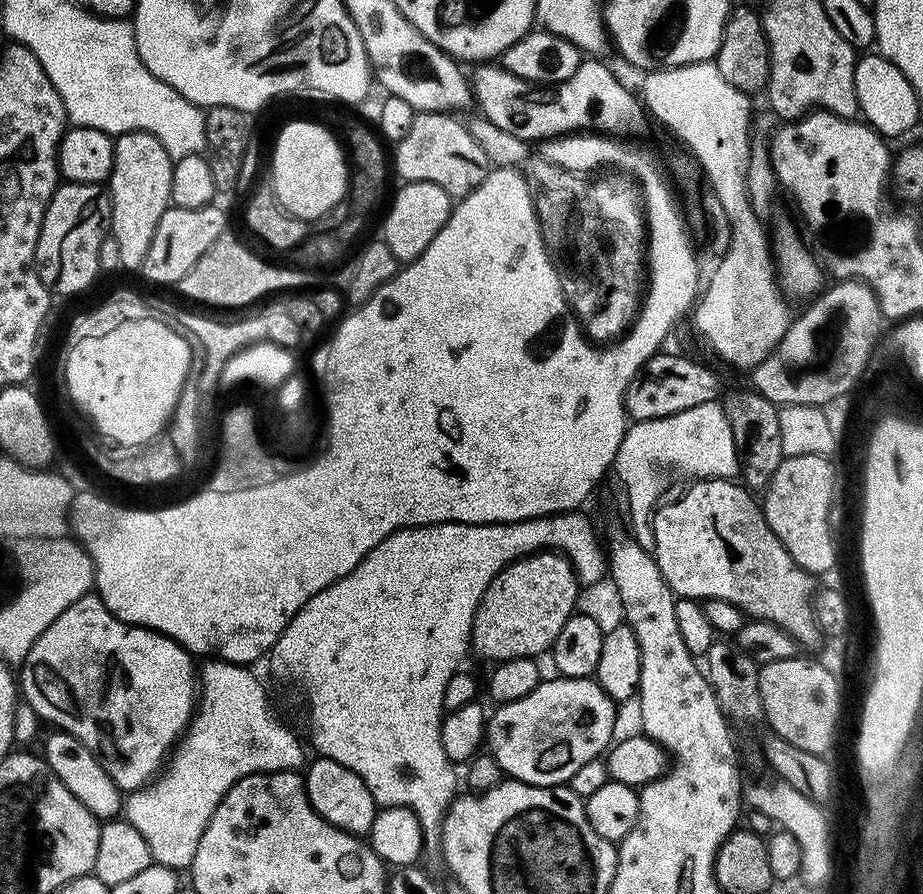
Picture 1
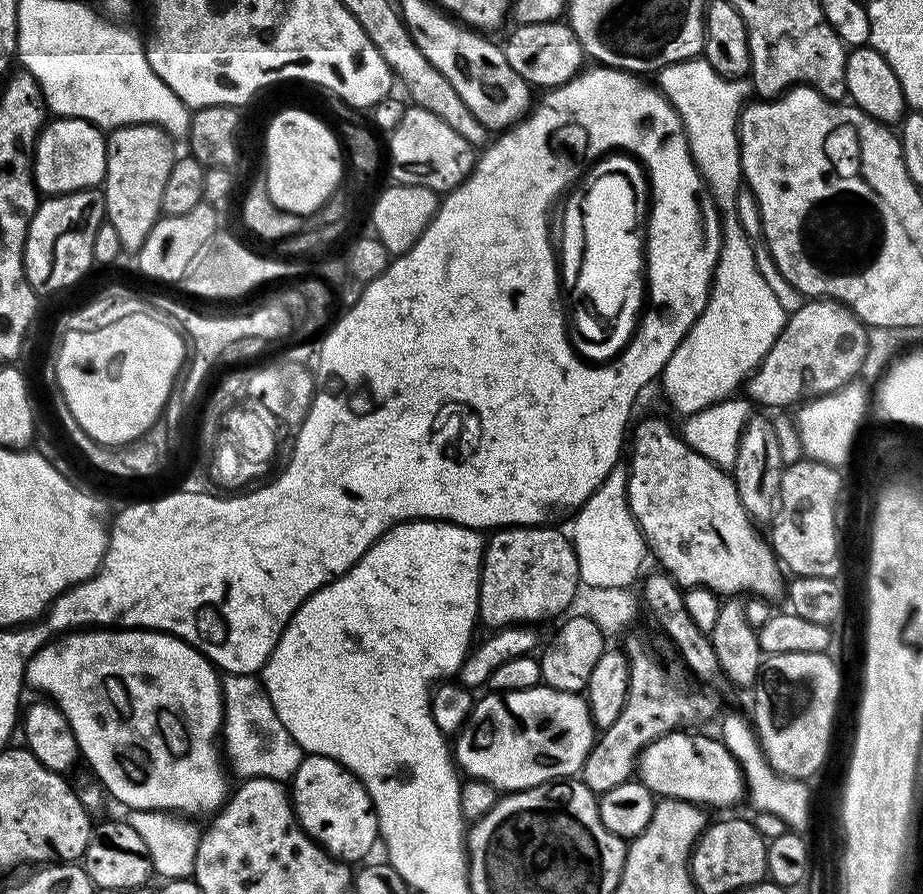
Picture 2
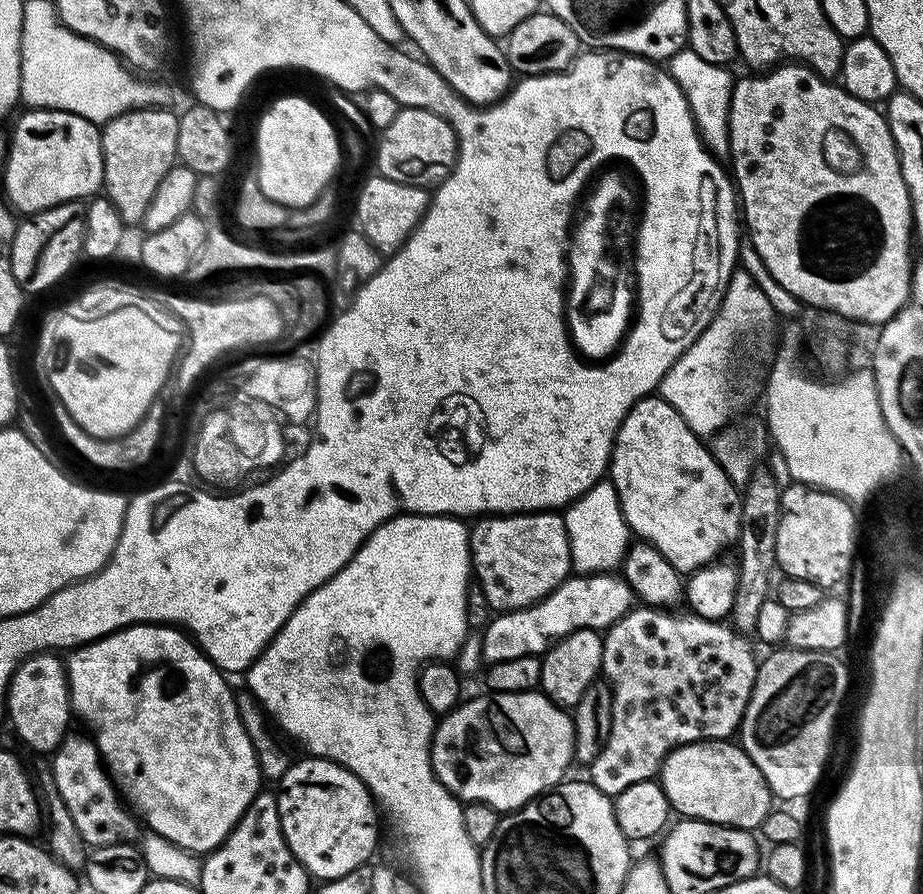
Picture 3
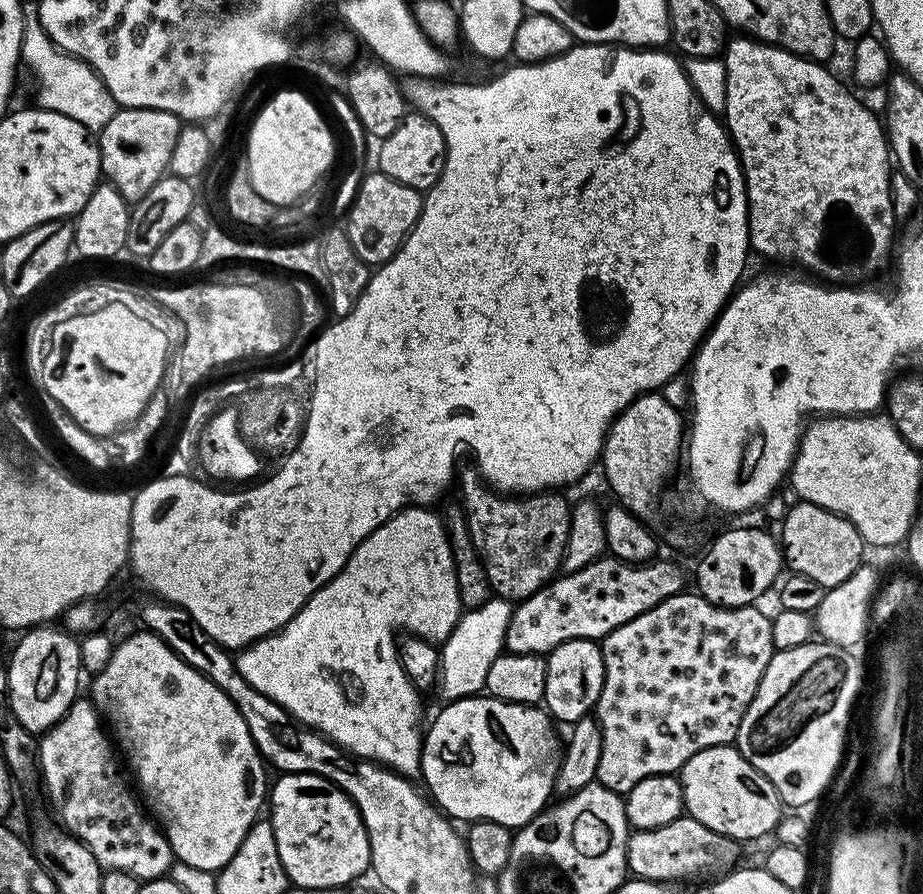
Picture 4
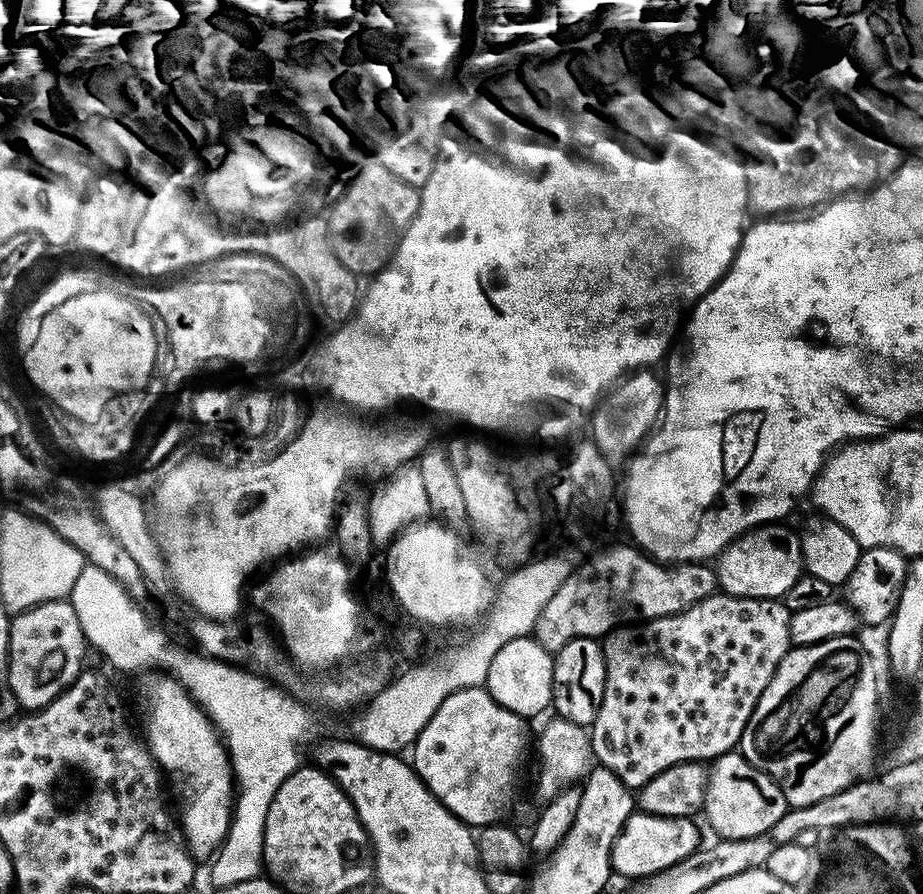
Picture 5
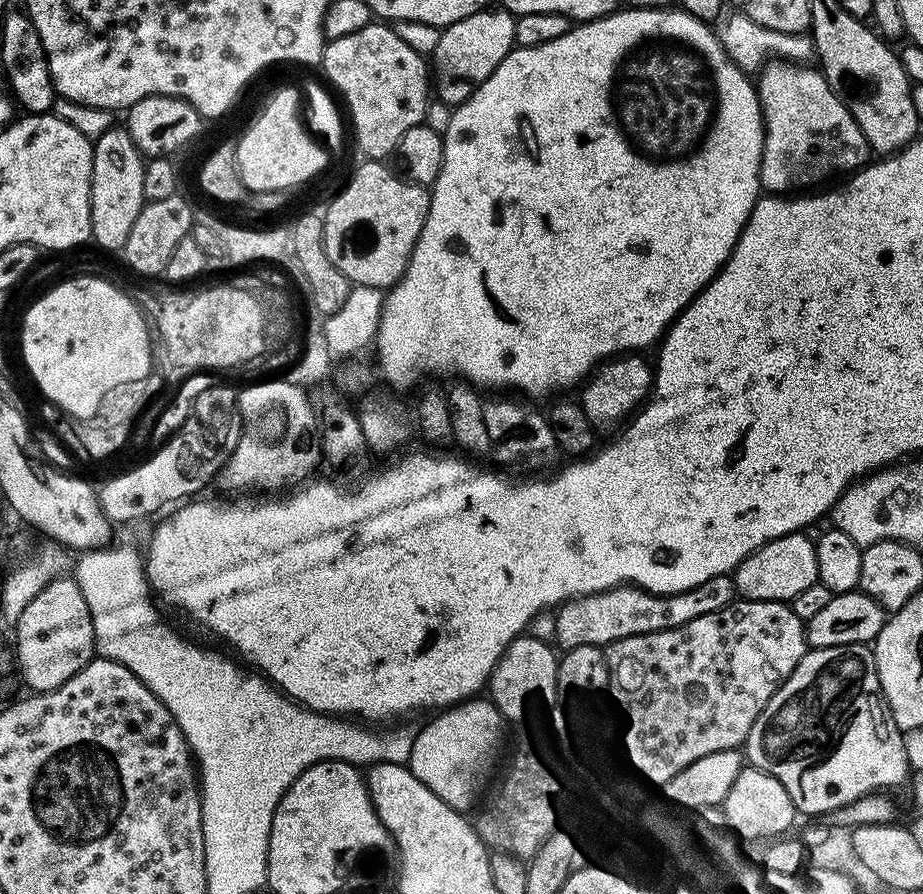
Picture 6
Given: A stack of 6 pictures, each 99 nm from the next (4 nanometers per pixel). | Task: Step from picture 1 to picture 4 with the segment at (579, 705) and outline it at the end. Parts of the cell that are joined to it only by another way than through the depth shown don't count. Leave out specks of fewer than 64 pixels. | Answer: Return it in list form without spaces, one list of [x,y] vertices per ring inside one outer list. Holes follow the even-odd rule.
[[[477,694],[466,696],[463,700],[454,700],[443,705],[444,709],[436,716],[436,721],[432,725],[427,725],[426,731],[422,736],[422,751],[420,754],[420,776],[424,780],[423,787],[430,793],[431,799],[437,808],[445,816],[453,821],[471,822],[474,820],[489,820],[498,822],[502,826],[513,830],[521,828],[524,824],[529,824],[540,812],[543,812],[546,805],[553,799],[556,787],[556,772],[560,768],[562,759],[562,740],[556,737],[554,721],[543,707],[531,704],[511,704],[505,700],[499,700],[496,696],[487,694]]]

